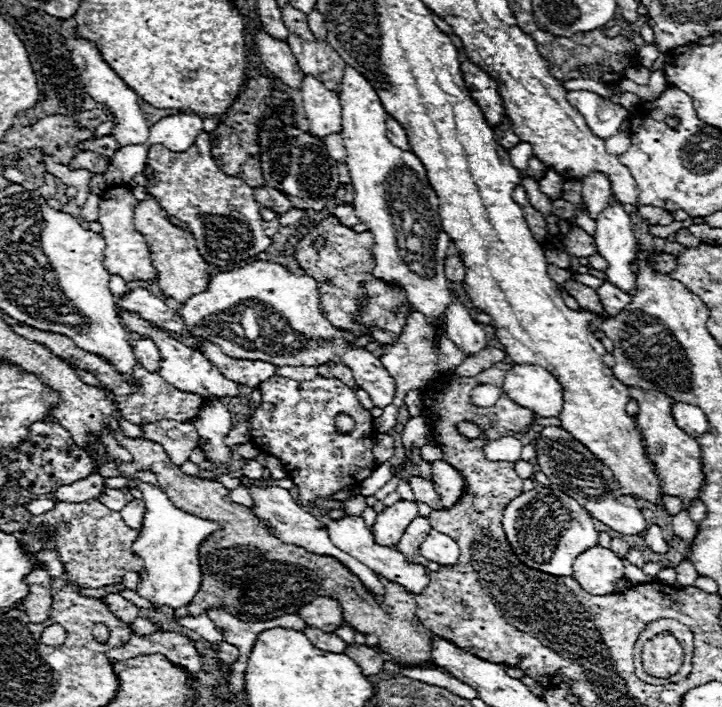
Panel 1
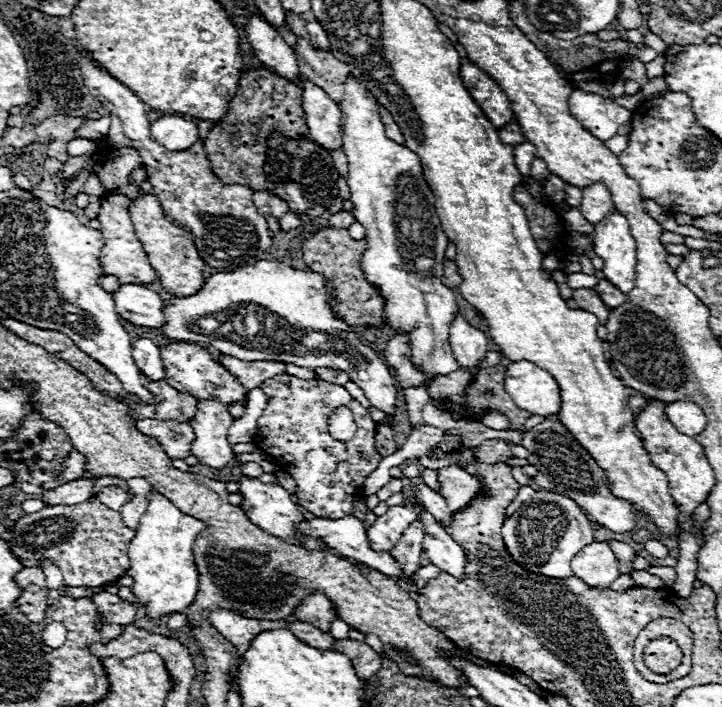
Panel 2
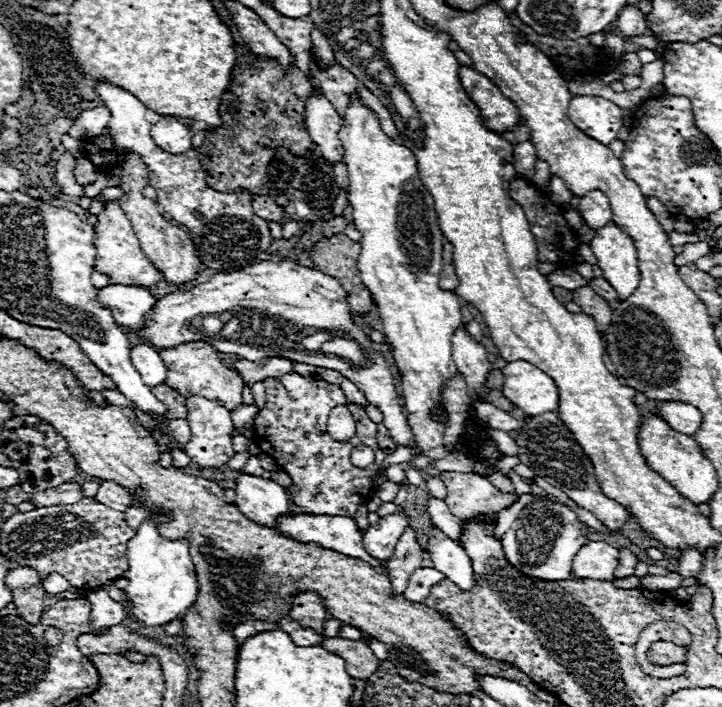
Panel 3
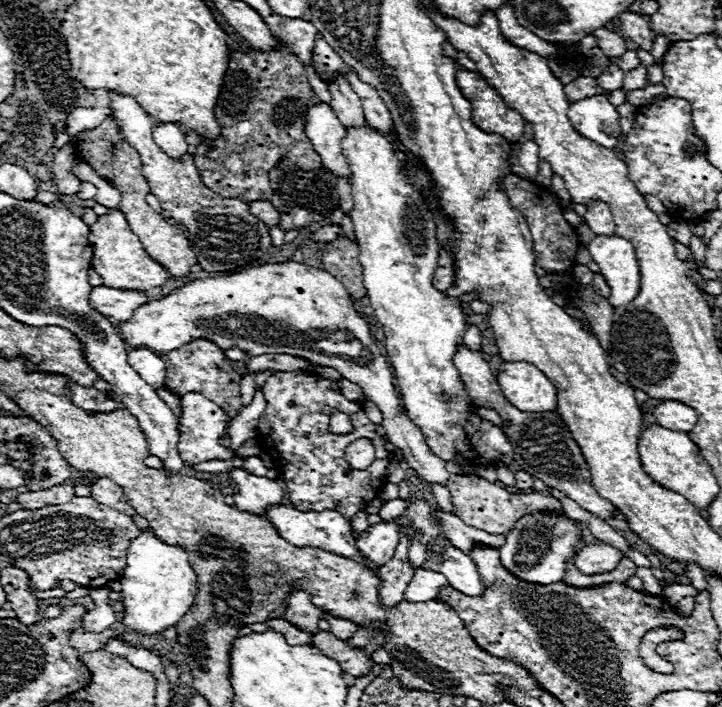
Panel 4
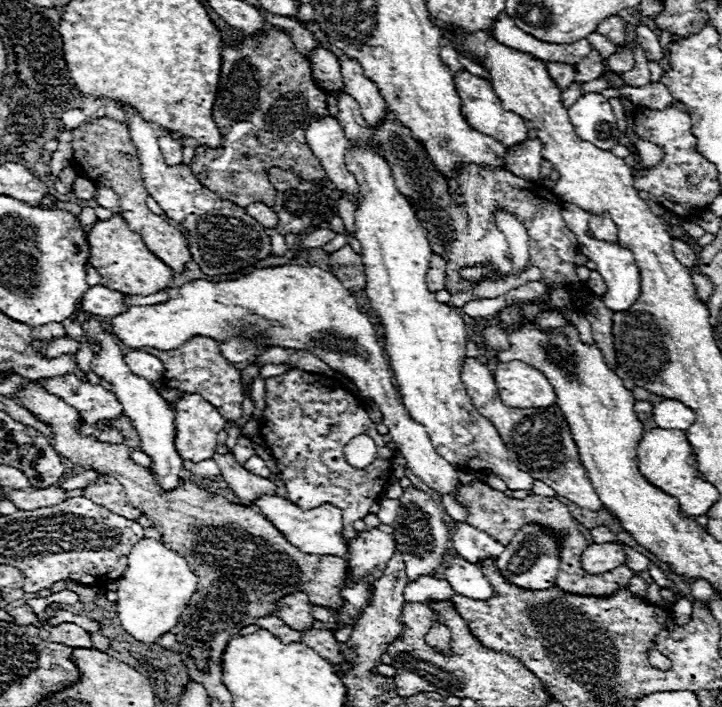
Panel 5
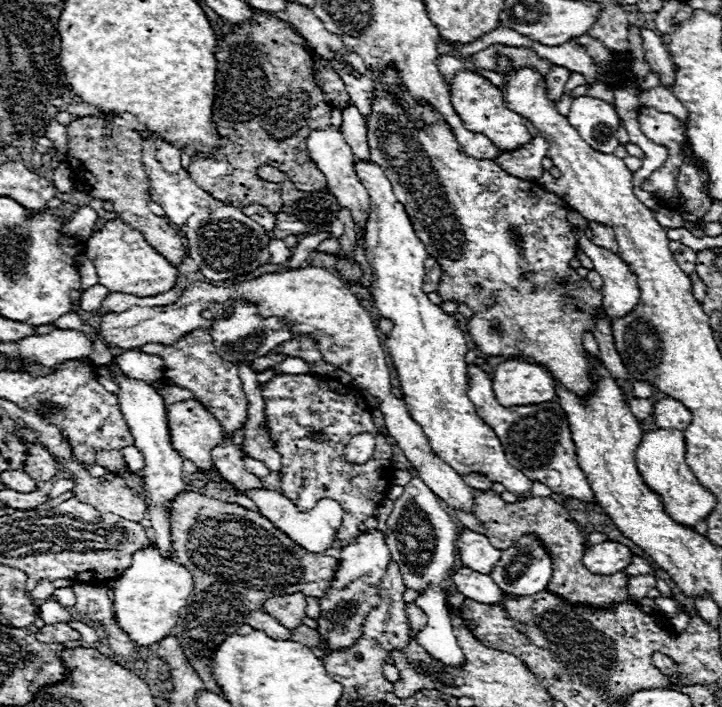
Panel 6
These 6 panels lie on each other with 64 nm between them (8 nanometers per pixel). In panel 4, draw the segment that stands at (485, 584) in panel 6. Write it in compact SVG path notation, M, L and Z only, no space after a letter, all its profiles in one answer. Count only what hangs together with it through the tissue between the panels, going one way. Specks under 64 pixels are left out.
M452 544L440 546L440 572L446 576L452 588L468 594L468 596L480 596L484 592L480 574L476 570L476 564L472 558L464 552L460 552Z

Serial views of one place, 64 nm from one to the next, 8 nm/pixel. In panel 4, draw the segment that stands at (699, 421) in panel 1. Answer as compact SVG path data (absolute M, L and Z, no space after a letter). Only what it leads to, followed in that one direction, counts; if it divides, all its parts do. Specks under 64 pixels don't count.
M676 400L662 401L662 404L652 410L652 414L660 426L680 432L690 432L698 422L696 410Z

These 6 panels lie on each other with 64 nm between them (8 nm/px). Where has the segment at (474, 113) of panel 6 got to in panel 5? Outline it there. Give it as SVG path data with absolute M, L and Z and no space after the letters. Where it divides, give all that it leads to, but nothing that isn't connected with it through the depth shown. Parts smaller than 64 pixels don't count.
M460 70L454 74L454 84L456 84L456 90L458 90L458 96L462 98L462 112L468 120L468 124L496 140L500 140L502 144L506 144L508 148L512 144L520 144L520 140L526 140L528 138L528 130L526 130L526 124L524 124L524 118L514 114L514 112L506 112L502 108L502 102L500 98L496 96L492 84L486 80L486 78L480 78L480 76L474 76L466 70Z

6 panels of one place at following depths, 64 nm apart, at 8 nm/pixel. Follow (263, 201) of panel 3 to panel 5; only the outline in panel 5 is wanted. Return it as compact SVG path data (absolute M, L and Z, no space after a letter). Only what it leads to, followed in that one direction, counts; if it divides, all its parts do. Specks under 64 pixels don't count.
M254 202L254 204L246 206L246 212L248 212L252 218L256 218L264 228L274 228L274 226L278 224L276 212L274 212L270 206L262 204L262 202Z

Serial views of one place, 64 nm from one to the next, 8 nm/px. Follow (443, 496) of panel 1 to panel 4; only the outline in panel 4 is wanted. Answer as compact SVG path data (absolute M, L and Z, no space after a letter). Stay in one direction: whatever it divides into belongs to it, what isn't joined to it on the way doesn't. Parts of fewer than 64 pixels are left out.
M450 474L448 478L448 490L452 496L452 506L456 510L456 516L460 516L468 526L474 526L478 530L486 530L492 534L508 534L510 528L514 526L514 522L518 518L522 518L524 514L538 510L562 510L562 506L558 504L556 498L548 496L548 494L540 494L540 492L532 492L532 494L512 494L508 490L502 490L500 486L480 478L480 476L462 476L462 474Z

